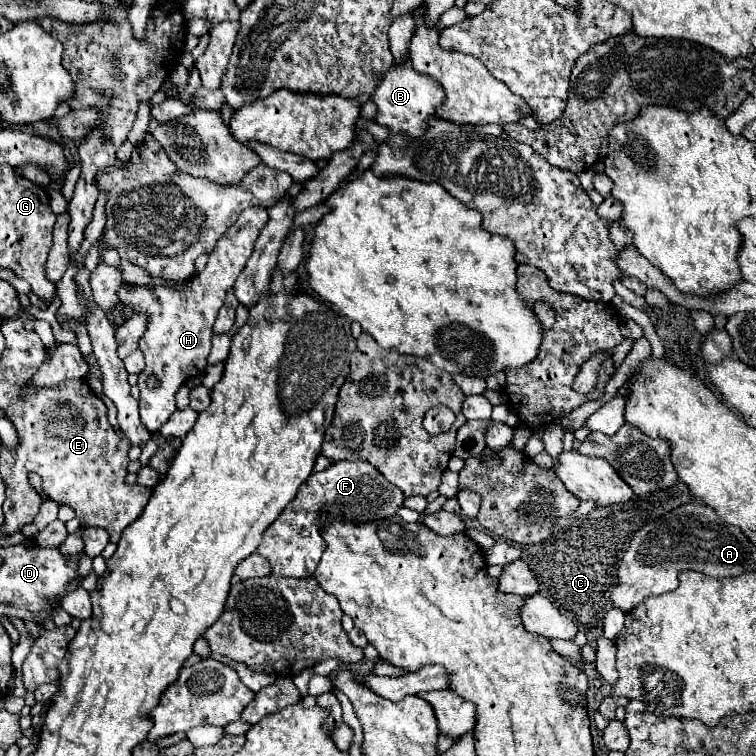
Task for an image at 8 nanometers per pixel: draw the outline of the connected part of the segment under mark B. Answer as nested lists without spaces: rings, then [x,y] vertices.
[[[396,65],[396,67],[390,67],[378,79],[376,89],[370,99],[378,107],[376,123],[388,127],[394,133],[408,133],[410,137],[420,137],[420,135],[424,135],[426,119],[434,115],[434,109],[438,105],[442,105],[444,91],[434,77],[420,73],[410,65]]]

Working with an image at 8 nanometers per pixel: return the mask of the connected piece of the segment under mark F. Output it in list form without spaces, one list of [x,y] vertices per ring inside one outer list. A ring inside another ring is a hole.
[[[336,461],[320,473],[312,473],[300,485],[292,503],[288,503],[280,517],[264,531],[258,553],[270,559],[276,577],[312,577],[326,545],[320,537],[320,525],[316,523],[320,509],[328,509],[330,517],[346,517],[354,523],[364,523],[392,517],[402,501],[404,493],[368,461]]]

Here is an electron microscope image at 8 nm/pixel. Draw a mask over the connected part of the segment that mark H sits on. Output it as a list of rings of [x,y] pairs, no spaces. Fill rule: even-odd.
[[[250,207],[240,215],[240,219],[222,235],[222,239],[216,243],[214,251],[210,253],[208,265],[202,273],[196,273],[192,281],[188,283],[186,291],[174,291],[170,287],[136,287],[134,291],[128,291],[124,285],[120,289],[120,301],[130,305],[136,313],[144,311],[148,315],[148,331],[140,339],[140,351],[146,357],[146,367],[138,375],[138,387],[140,387],[140,417],[142,423],[150,433],[156,433],[176,411],[174,393],[178,387],[194,375],[196,365],[206,367],[206,359],[210,353],[210,337],[212,337],[212,325],[216,321],[218,309],[224,305],[226,293],[232,289],[232,283],[244,269],[254,241],[258,239],[260,231],[266,225],[266,209],[264,207]],[[150,375],[156,375],[160,379],[160,385],[156,389],[146,387],[146,379]]]

